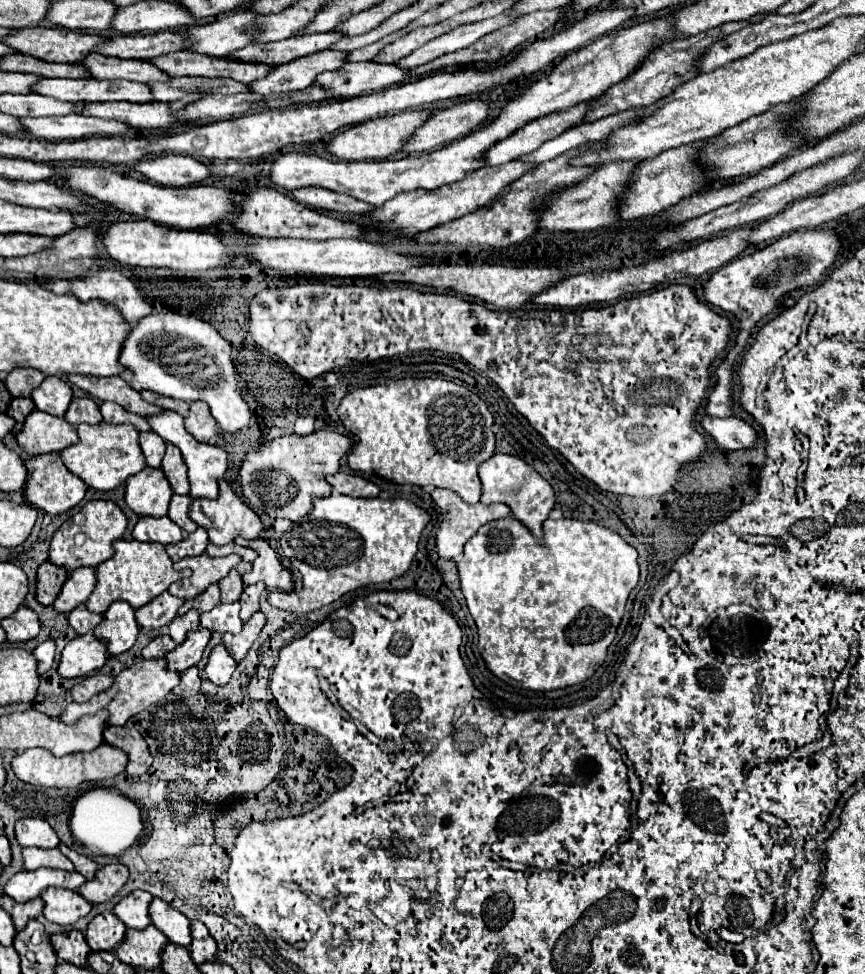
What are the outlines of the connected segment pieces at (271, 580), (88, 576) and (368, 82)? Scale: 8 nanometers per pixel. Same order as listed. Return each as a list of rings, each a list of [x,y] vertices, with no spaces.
[[[235,538],[235,544],[253,548],[259,554],[257,560],[253,562],[253,572],[243,576],[243,584],[249,586],[249,584],[263,582],[269,590],[293,590],[291,572],[281,566],[277,554],[273,552],[273,548],[265,540],[261,540],[261,538],[257,538],[257,540]]]
[[[79,568],[73,570],[61,590],[61,594],[57,596],[53,608],[57,612],[69,614],[75,606],[79,606],[81,602],[85,602],[89,598],[89,594],[95,588],[95,568]]]
[[[375,60],[349,62],[341,70],[323,72],[317,82],[331,92],[331,98],[349,98],[375,90],[383,90],[395,84],[409,82],[411,70],[397,64],[379,64]]]

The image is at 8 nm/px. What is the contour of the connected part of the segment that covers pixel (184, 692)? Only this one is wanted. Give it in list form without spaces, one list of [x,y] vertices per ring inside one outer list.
[[[193,666],[189,670],[185,670],[181,674],[181,684],[173,688],[173,694],[177,696],[195,696],[199,692],[199,686],[201,686],[201,678],[199,678],[199,670]]]

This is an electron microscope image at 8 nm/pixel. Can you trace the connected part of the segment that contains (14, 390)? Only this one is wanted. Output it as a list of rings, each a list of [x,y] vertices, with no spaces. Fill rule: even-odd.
[[[15,368],[9,372],[5,386],[13,396],[31,396],[35,388],[45,380],[45,376],[35,368]]]

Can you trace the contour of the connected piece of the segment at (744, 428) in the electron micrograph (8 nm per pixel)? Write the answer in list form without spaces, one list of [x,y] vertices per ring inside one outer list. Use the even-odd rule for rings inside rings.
[[[705,416],[701,424],[725,450],[753,448],[757,442],[757,430],[737,416],[731,416],[731,418]]]

